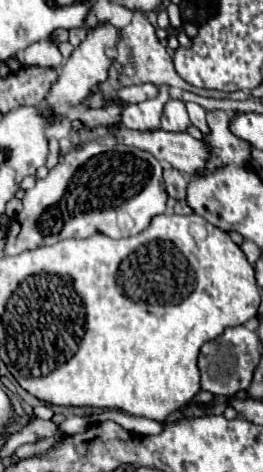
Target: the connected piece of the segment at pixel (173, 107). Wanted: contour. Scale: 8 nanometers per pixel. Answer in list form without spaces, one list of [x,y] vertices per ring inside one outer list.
[[[168,100],[162,114],[162,128],[168,132],[188,132],[192,126],[182,100]]]

